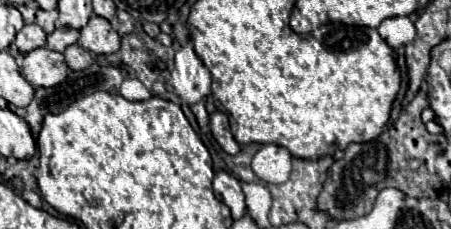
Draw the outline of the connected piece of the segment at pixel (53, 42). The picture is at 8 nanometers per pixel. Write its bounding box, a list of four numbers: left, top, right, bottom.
[46,28,80,52]

